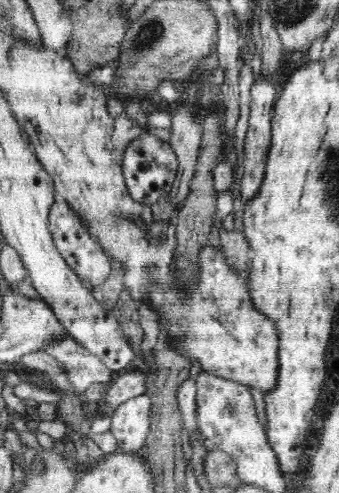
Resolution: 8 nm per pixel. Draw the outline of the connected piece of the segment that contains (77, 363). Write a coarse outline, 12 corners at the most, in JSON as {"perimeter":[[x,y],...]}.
{"perimeter":[[68,334],[43,351],[65,367],[75,393],[116,376]]}

